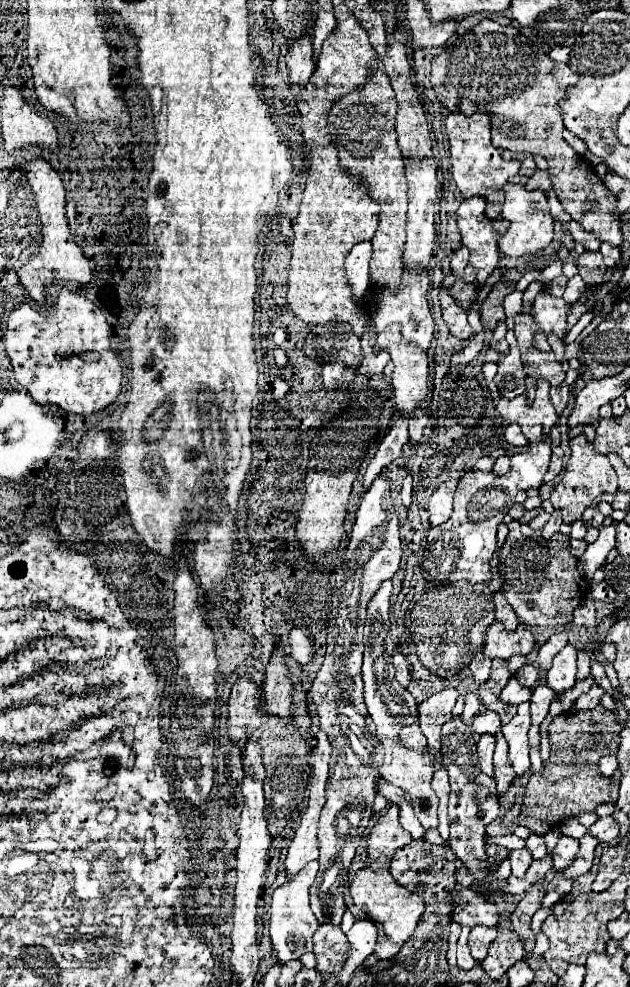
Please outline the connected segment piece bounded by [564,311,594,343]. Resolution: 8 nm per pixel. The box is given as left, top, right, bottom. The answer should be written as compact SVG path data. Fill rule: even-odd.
M592 311L584 313L584 315L580 317L580 321L578 321L578 323L572 327L572 331L566 335L564 343L574 343L574 339L576 339L576 337L578 337L578 335L580 335L580 333L582 333L582 331L584 331L588 325L590 325L590 321L592 321L592 319L594 319L594 313L592 313Z

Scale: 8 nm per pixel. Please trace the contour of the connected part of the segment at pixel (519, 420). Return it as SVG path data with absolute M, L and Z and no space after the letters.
M540 379L536 397L530 406L524 394L512 400L500 396L498 401L493 401L494 407L508 424L516 423L521 427L531 446L540 441L542 431L548 423L552 425L558 423L558 415L554 413L554 407L548 399L548 391L550 391L550 383Z

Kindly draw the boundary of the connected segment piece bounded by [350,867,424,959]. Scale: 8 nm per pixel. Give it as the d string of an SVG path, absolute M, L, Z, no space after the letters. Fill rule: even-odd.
M364 867L360 869L352 883L350 883L350 895L354 899L354 903L366 911L366 915L376 923L378 927L378 943L376 943L376 955L380 959L390 959L394 957L400 947L404 945L404 941L414 933L420 915L424 913L424 899L416 893L410 893L406 887L398 885L394 881L394 877L390 875L388 869L380 869L380 867Z

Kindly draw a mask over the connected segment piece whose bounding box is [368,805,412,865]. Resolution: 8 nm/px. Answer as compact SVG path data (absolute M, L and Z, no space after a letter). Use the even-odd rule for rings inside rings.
M392 805L368 835L368 863L388 865L396 849L406 847L410 841L410 833L398 821L398 805Z

